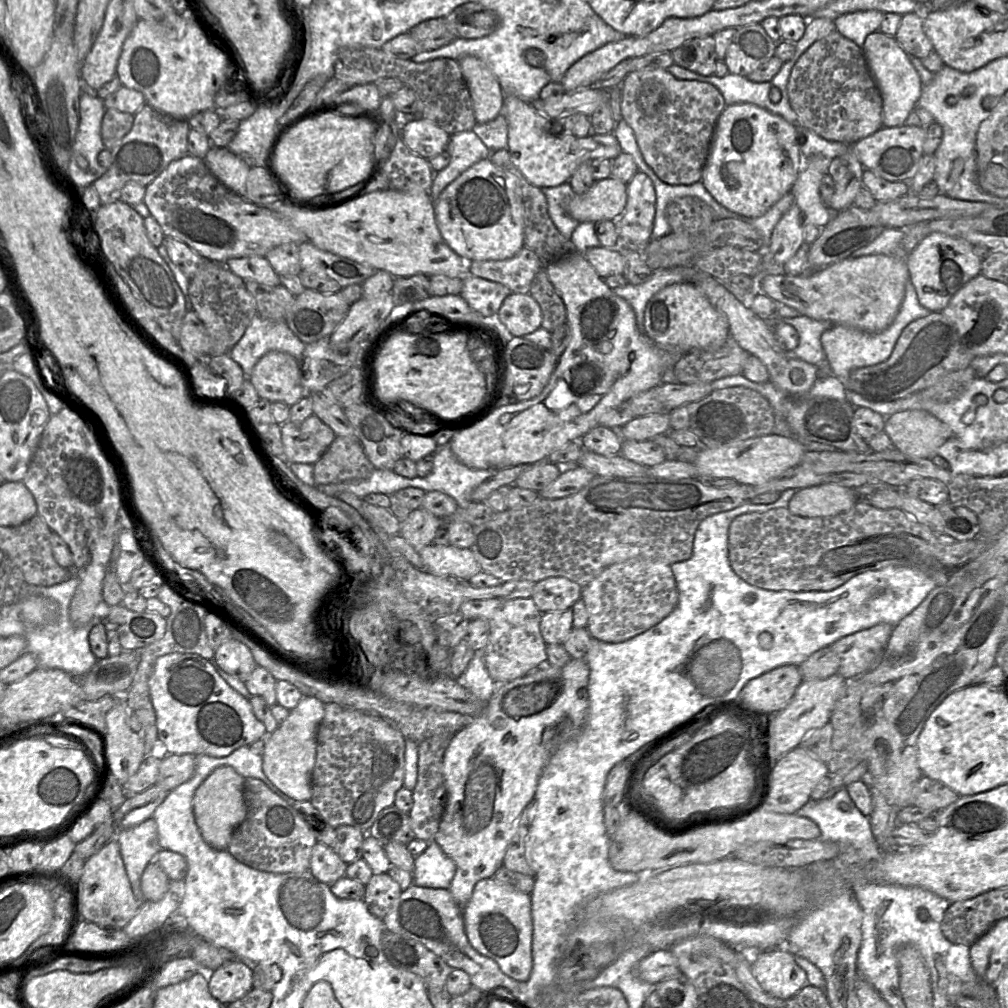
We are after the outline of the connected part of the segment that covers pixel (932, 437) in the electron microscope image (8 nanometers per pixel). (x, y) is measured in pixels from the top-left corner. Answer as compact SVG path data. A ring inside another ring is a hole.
M909 409L885 417L884 432L903 454L930 459L952 435L947 424L922 409Z

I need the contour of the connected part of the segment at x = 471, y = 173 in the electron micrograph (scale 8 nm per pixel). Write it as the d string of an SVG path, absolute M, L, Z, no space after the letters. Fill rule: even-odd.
M485 158L475 163L462 174L460 174L453 182L451 182L440 194L435 201L435 219L438 230L445 243L459 256L467 262L483 261L483 260L504 260L515 256L524 246L524 208L521 198L521 192L516 182L515 176L505 172L496 166L490 158Z

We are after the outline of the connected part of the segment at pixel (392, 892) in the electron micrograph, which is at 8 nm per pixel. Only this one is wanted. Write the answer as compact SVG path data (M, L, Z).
M388 873L373 874L365 885L363 900L370 913L382 920L401 893L400 885Z

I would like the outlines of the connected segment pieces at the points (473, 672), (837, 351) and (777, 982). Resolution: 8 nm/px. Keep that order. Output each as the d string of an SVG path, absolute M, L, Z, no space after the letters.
M482 650L474 652L466 670L457 680L481 703L489 701L498 685L485 667Z
M908 279L905 286L905 296L899 311L886 329L877 333L869 333L844 325L832 325L823 332L821 344L826 355L825 363L828 367L828 373L835 376L843 384L852 370L876 365L887 360L903 329L912 321L926 317L931 313L929 309L920 304L915 288Z
M786 948L760 951L751 959L752 973L760 986L771 996L789 1000L808 985L805 970Z

